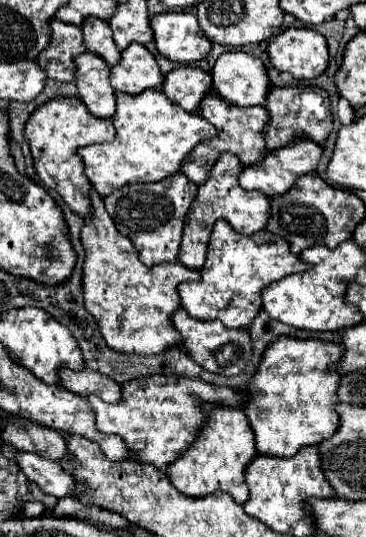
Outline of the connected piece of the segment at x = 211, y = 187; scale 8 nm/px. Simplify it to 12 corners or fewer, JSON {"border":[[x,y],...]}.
{"border":[[221,153],[187,213],[179,261],[201,271],[217,219],[253,235],[271,201],[239,187],[245,165]]}

